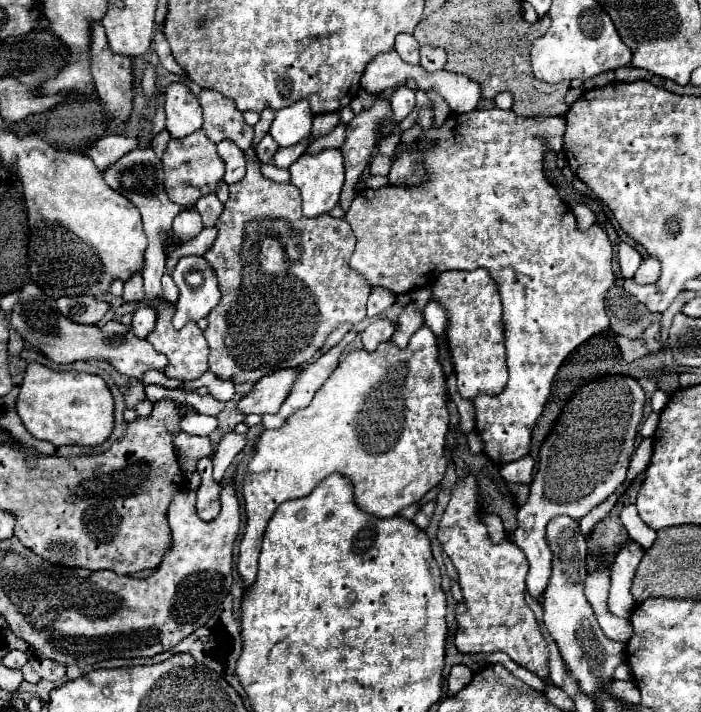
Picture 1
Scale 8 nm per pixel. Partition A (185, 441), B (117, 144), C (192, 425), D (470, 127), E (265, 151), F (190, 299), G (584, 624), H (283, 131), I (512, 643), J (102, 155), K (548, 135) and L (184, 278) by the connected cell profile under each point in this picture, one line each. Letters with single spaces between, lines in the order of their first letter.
A
B J
C
D K
E
F L
G
H
I

